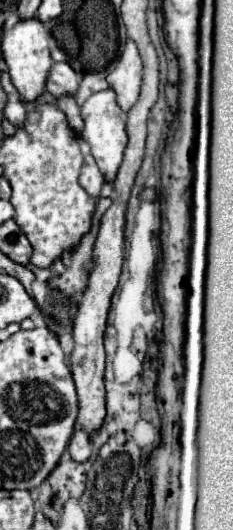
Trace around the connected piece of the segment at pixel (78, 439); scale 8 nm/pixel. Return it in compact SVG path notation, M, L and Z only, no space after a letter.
M76 430L70 442L70 456L76 462L84 462L88 460L92 454L92 440L88 434L84 434L84 430Z

